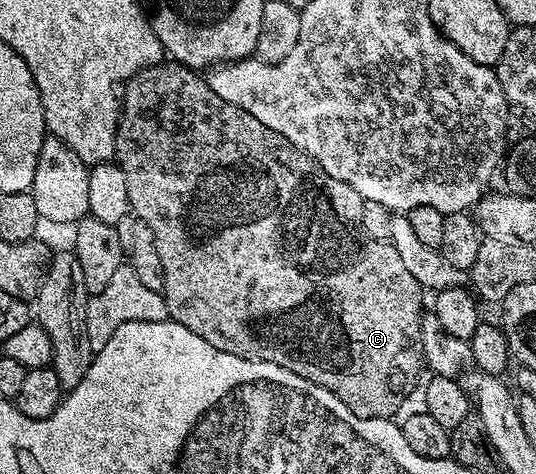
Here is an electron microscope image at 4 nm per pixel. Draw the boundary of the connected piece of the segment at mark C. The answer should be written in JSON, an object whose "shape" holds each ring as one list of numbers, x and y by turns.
{"shape":[[170,59,143,69,122,90,115,151,117,164,125,171,131,213,153,227,157,255,161,255,163,268,161,292,167,301,167,316,170,320,181,323,181,327,189,327,193,335,201,335,201,339,217,347,217,351,250,361,277,363,277,367,285,367,285,371,293,371,293,375,301,375,301,379,309,379,309,383,325,387,325,391,337,395,342,408,361,419,391,419,396,416,394,413,406,403,419,372,425,369,421,347,425,293,417,279,409,275,405,262,401,260,401,255,397,255,390,241,369,239,365,235,361,227,364,199,360,193,353,191,347,181,333,179,333,175,326,173,307,153,289,144,285,138,277,135,277,131,265,127,261,119,253,119,249,111,233,103,225,103,225,99,221,99,221,95,209,87,206,76]]}

